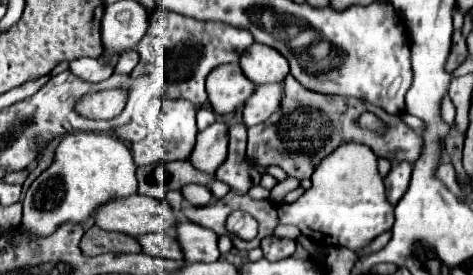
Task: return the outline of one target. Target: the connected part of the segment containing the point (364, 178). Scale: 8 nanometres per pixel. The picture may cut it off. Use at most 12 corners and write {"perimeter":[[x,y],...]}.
{"perimeter":[[378,157],[320,163],[280,223],[358,253],[394,225]]}

